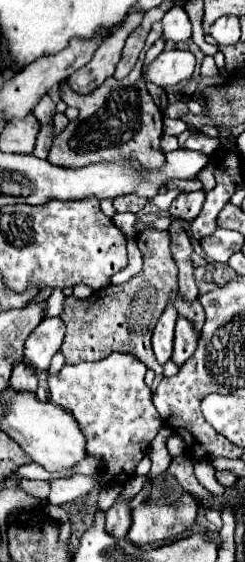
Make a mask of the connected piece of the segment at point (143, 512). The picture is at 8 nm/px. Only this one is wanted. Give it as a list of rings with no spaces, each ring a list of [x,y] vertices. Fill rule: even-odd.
[[[183,493],[179,501],[169,503],[169,505],[143,503],[137,509],[133,509],[133,525],[131,525],[129,533],[127,533],[127,539],[133,545],[163,545],[163,543],[171,541],[173,537],[177,537],[183,531],[193,527],[199,507],[201,507],[201,503],[191,493]]]

